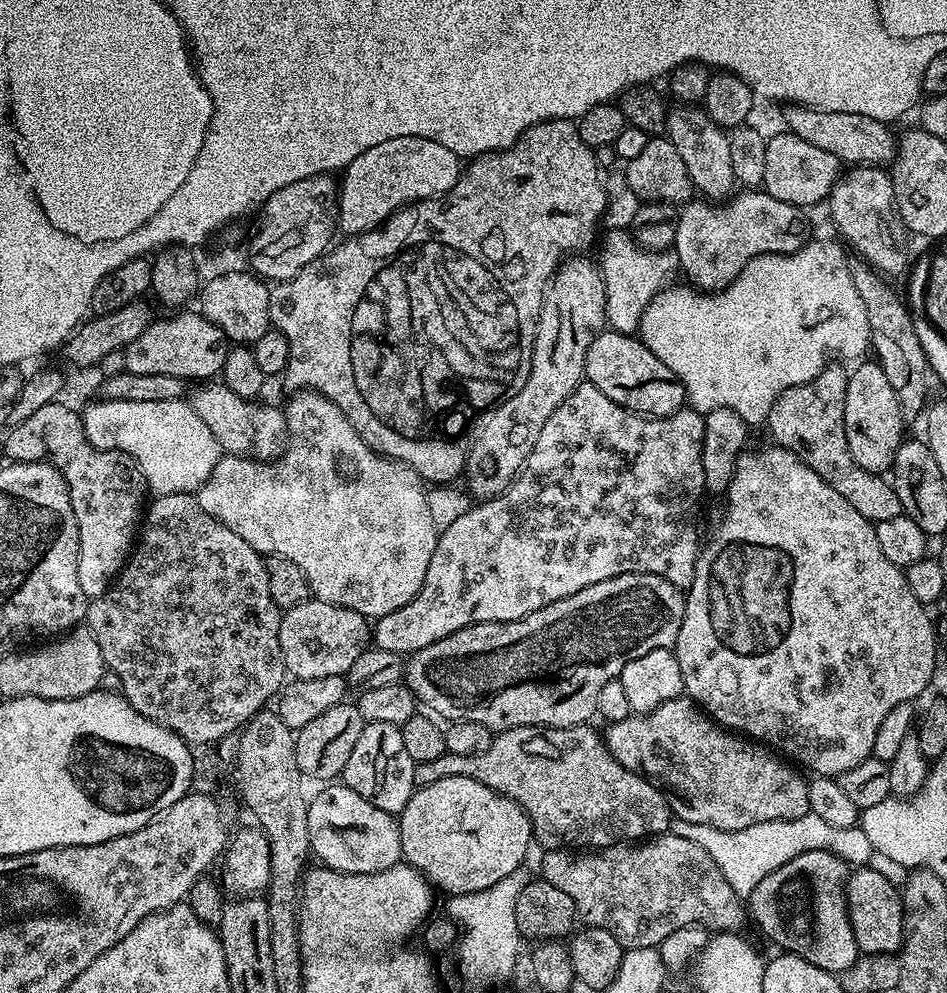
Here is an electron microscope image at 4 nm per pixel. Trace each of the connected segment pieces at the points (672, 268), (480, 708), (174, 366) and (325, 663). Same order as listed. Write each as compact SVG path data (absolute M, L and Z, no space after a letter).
M609 231L604 240L604 253L598 259L604 278L604 314L611 331L635 333L640 326L642 310L655 300L664 276L672 276L680 268L675 251L649 251L639 246L627 231Z
M631 572L618 578L606 578L606 582L594 582L594 586L586 586L586 590L578 590L578 594L570 594L570 598L562 598L558 602L550 602L550 606L542 606L542 610L534 610L534 614L526 614L517 620L499 620L489 624L471 624L422 650L411 653L407 657L403 683L429 713L435 714L441 721L482 722L482 726L491 728L493 733L505 732L511 728L530 726L531 728L569 728L575 724L588 724L596 716L598 693L608 680L619 677L620 672L634 658L642 658L642 654L650 654L650 650L672 648L678 638L678 630L682 630L684 617L685 593L676 588L666 578L658 574Z
M180 310L168 314L165 320L153 319L148 328L134 342L123 349L126 356L125 372L130 374L166 374L185 382L208 382L221 371L229 351L224 331L210 322L199 311Z
M309 598L285 609L279 626L285 671L297 680L347 675L360 653L369 647L371 627L367 617L342 604Z

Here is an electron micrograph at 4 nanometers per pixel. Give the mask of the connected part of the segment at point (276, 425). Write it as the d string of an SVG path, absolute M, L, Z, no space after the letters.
M208 382L197 388L200 389L190 397L192 409L210 426L210 434L214 434L227 455L268 462L283 453L288 443L288 423L279 407L271 408L268 404L239 397L223 382Z

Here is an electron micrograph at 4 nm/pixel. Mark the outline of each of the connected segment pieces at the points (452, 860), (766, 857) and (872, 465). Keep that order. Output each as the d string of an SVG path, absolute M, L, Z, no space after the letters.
M465 776L438 778L438 782L419 785L410 802L406 802L399 812L398 819L403 863L417 868L439 891L441 888L448 892L449 897L474 894L494 886L494 882L502 882L502 878L512 876L515 868L523 862L528 847L534 844L530 818L513 800Z
M809 812L802 818L793 820L775 820L774 822L758 822L758 826L746 826L746 830L718 830L714 826L702 826L694 822L673 819L670 825L671 835L690 838L690 842L698 842L722 872L722 878L730 884L733 892L747 894L766 878L766 874L774 874L778 866L786 866L790 858L798 858L798 854L806 854L810 850L826 850L839 856L849 866L867 866L873 852L870 838L866 838L866 830L860 827L843 828L829 826L818 814Z
M876 362L871 364L857 363L856 369L851 369L848 385L846 386L846 410L844 411L844 425L846 426L846 446L850 446L850 458L862 466L862 470L870 470L877 474L888 474L892 471L892 463L898 454L900 441L905 439L906 423L903 420L902 410L899 406L898 395L894 387L890 386L880 365Z

